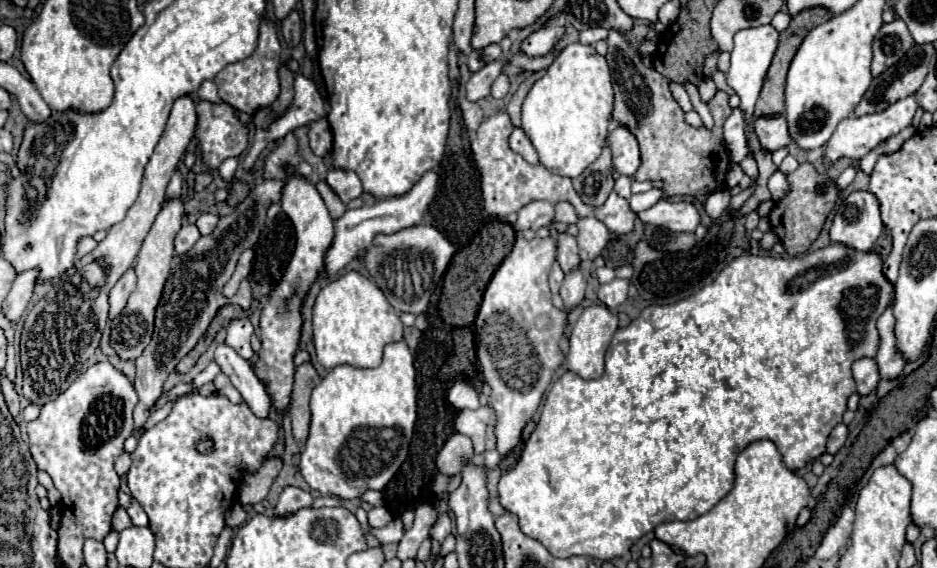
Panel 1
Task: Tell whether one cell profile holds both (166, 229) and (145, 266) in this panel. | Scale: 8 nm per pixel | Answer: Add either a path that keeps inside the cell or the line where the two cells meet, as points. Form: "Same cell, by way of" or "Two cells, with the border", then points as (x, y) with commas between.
Same cell, by way of (157, 250)

